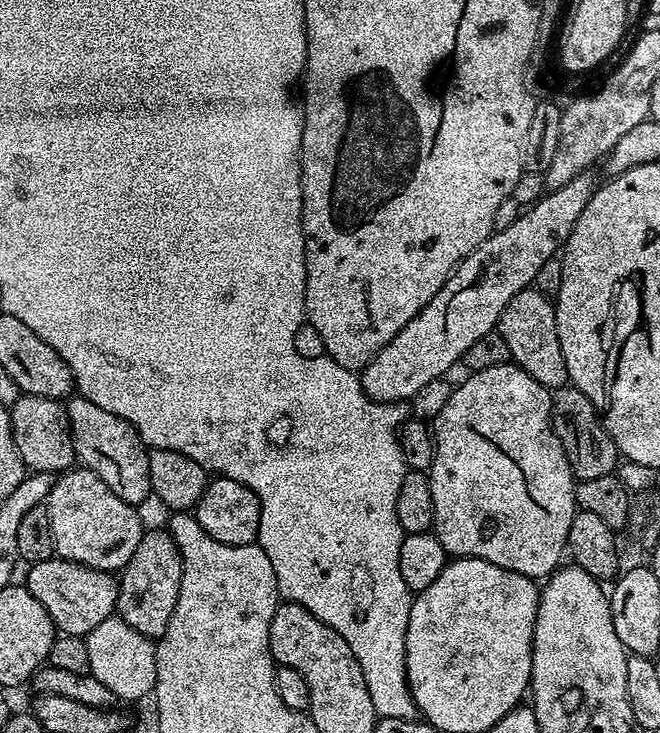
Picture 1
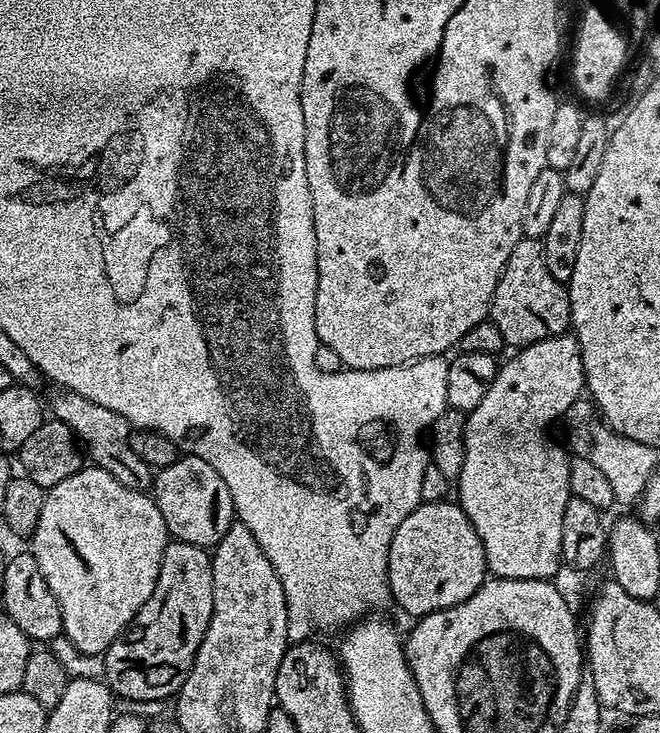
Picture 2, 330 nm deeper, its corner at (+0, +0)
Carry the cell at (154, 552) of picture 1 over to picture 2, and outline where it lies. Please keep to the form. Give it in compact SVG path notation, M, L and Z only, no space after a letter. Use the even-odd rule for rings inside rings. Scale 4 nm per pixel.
M172 540L164 548L162 566L158 570L158 582L154 594L146 598L146 606L124 627L118 638L112 640L104 653L103 679L117 697L124 700L164 700L175 697L180 691L186 674L194 666L198 646L210 626L210 614L214 610L214 574L209 549L199 548L181 540Z

